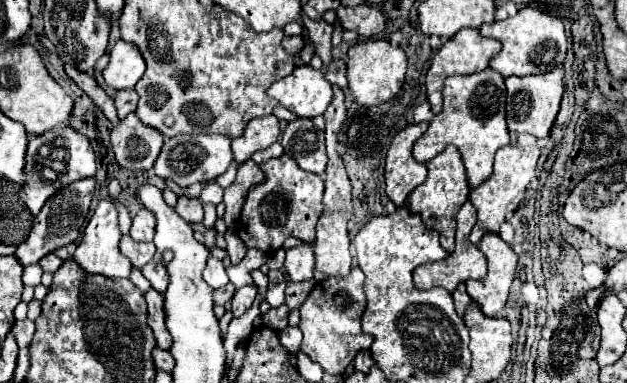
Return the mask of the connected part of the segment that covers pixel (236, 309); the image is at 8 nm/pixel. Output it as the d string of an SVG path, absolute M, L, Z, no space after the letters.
M245 285L245 287L237 289L237 293L233 295L233 301L231 301L231 305L233 305L233 307L231 307L233 317L243 315L243 313L253 305L253 301L255 301L257 293L259 293L257 285Z

